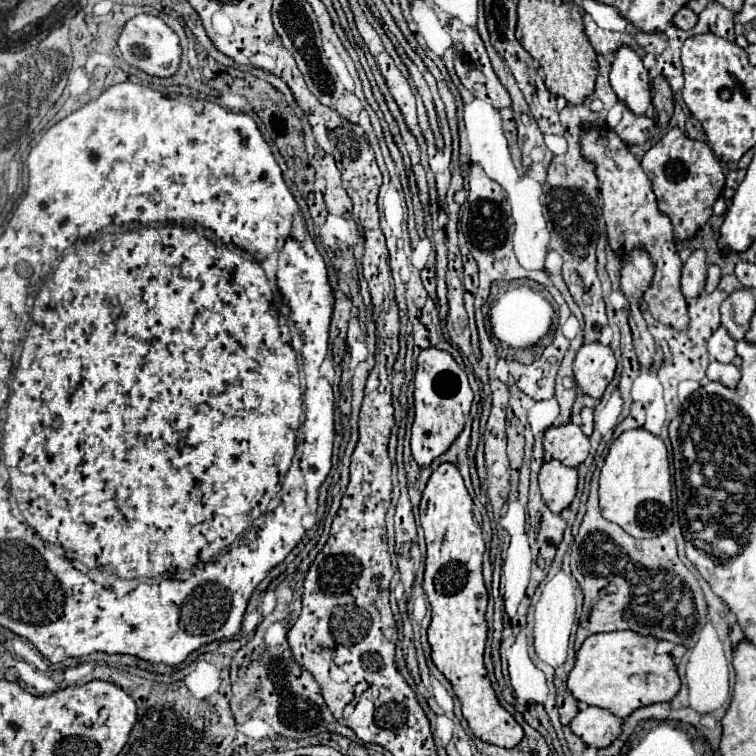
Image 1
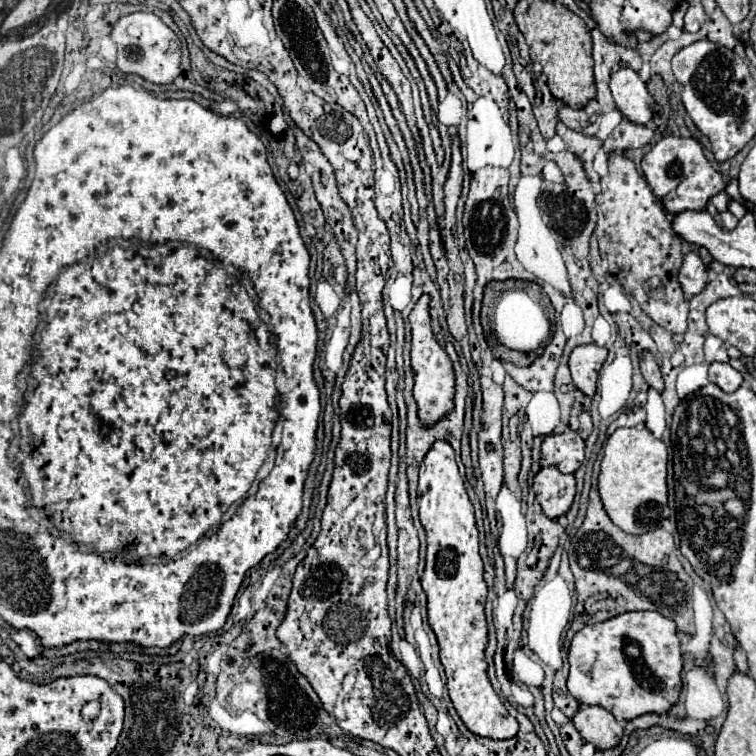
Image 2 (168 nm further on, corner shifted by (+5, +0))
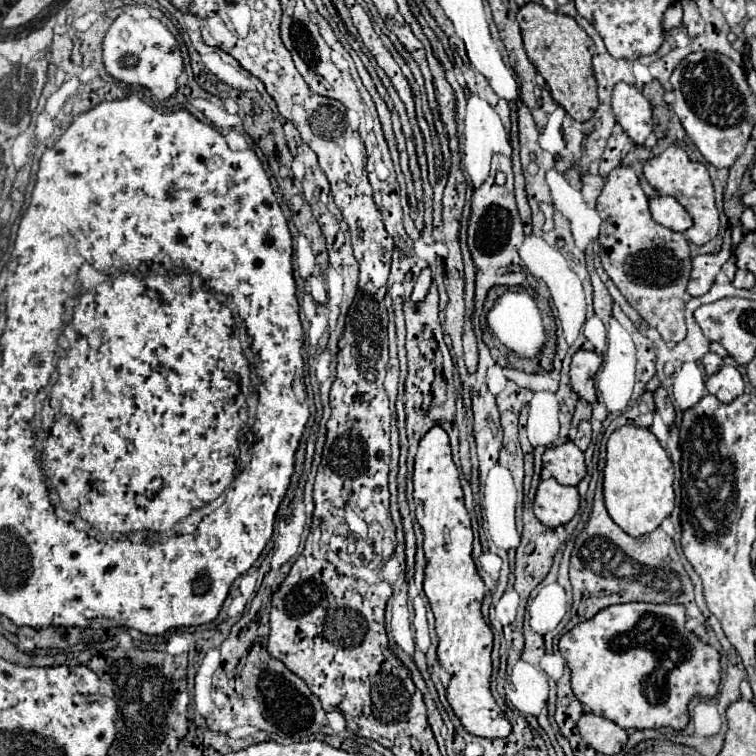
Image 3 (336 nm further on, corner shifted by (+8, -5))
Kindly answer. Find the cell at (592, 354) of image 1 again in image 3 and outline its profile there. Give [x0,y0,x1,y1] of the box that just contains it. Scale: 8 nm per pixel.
[571,350,603,404]

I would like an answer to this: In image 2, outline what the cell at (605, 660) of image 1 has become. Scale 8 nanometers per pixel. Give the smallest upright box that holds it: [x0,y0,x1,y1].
[568,611,682,721]

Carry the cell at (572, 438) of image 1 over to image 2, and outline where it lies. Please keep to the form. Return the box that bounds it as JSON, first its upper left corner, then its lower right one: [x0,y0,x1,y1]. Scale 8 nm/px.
[542,429,584,473]

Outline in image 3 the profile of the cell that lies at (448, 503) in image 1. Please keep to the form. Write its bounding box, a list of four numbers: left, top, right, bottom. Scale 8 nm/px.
[415,428,511,738]

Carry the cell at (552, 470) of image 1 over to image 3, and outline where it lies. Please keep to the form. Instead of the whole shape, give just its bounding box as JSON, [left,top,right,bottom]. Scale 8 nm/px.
[533,478,579,528]

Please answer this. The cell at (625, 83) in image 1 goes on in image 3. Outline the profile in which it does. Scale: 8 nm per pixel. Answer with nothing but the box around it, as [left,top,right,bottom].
[613,82,653,144]

